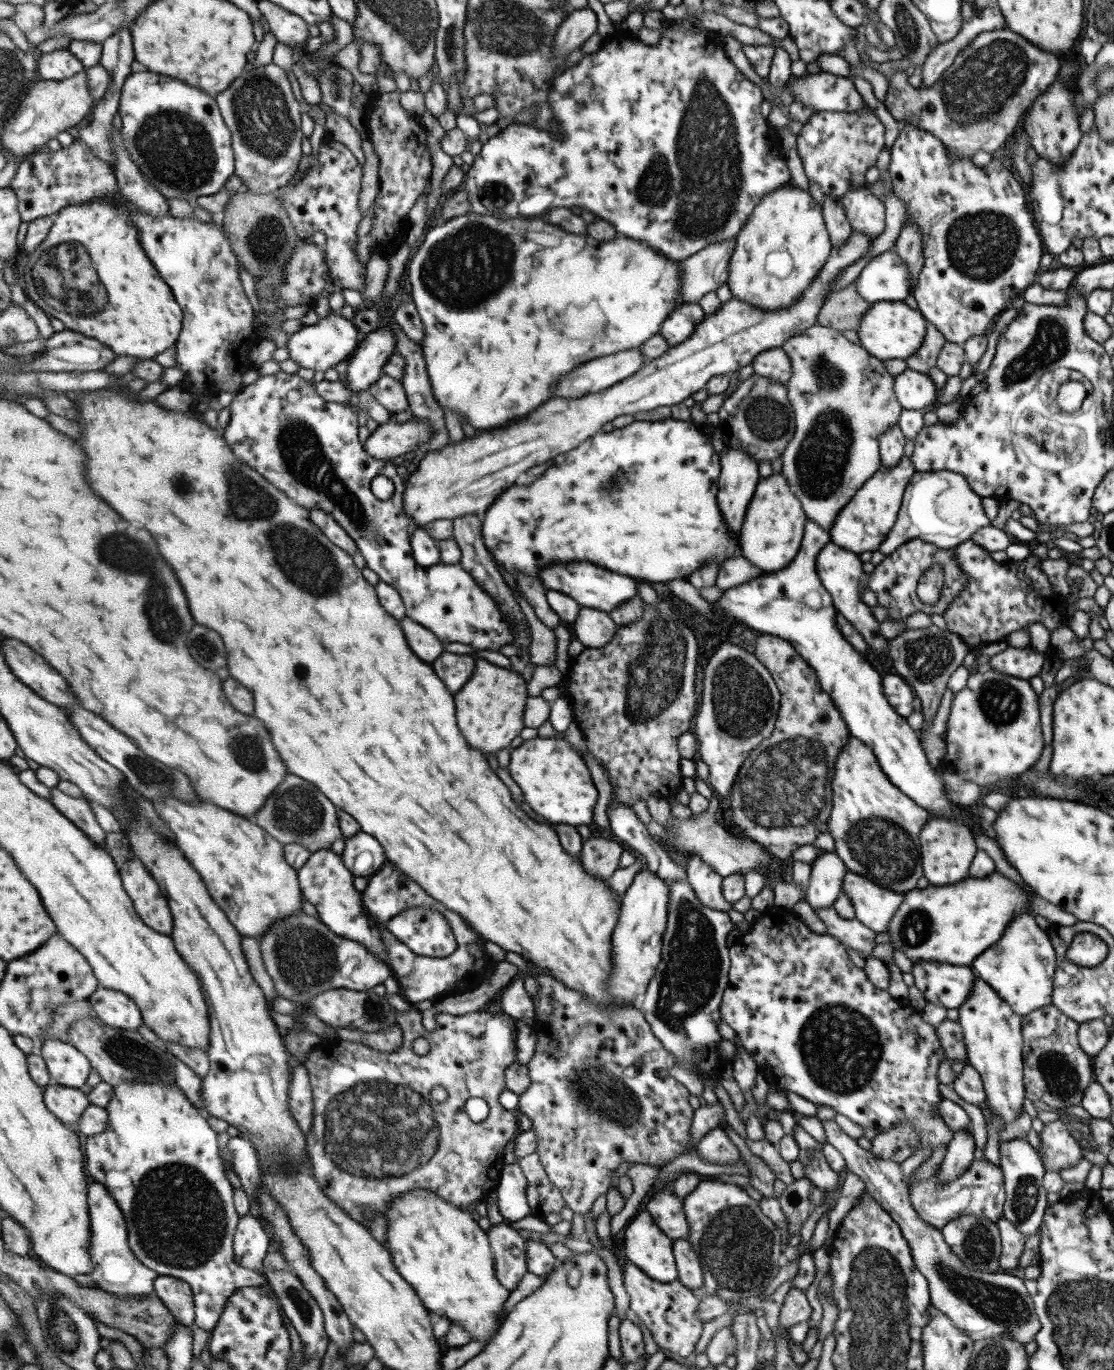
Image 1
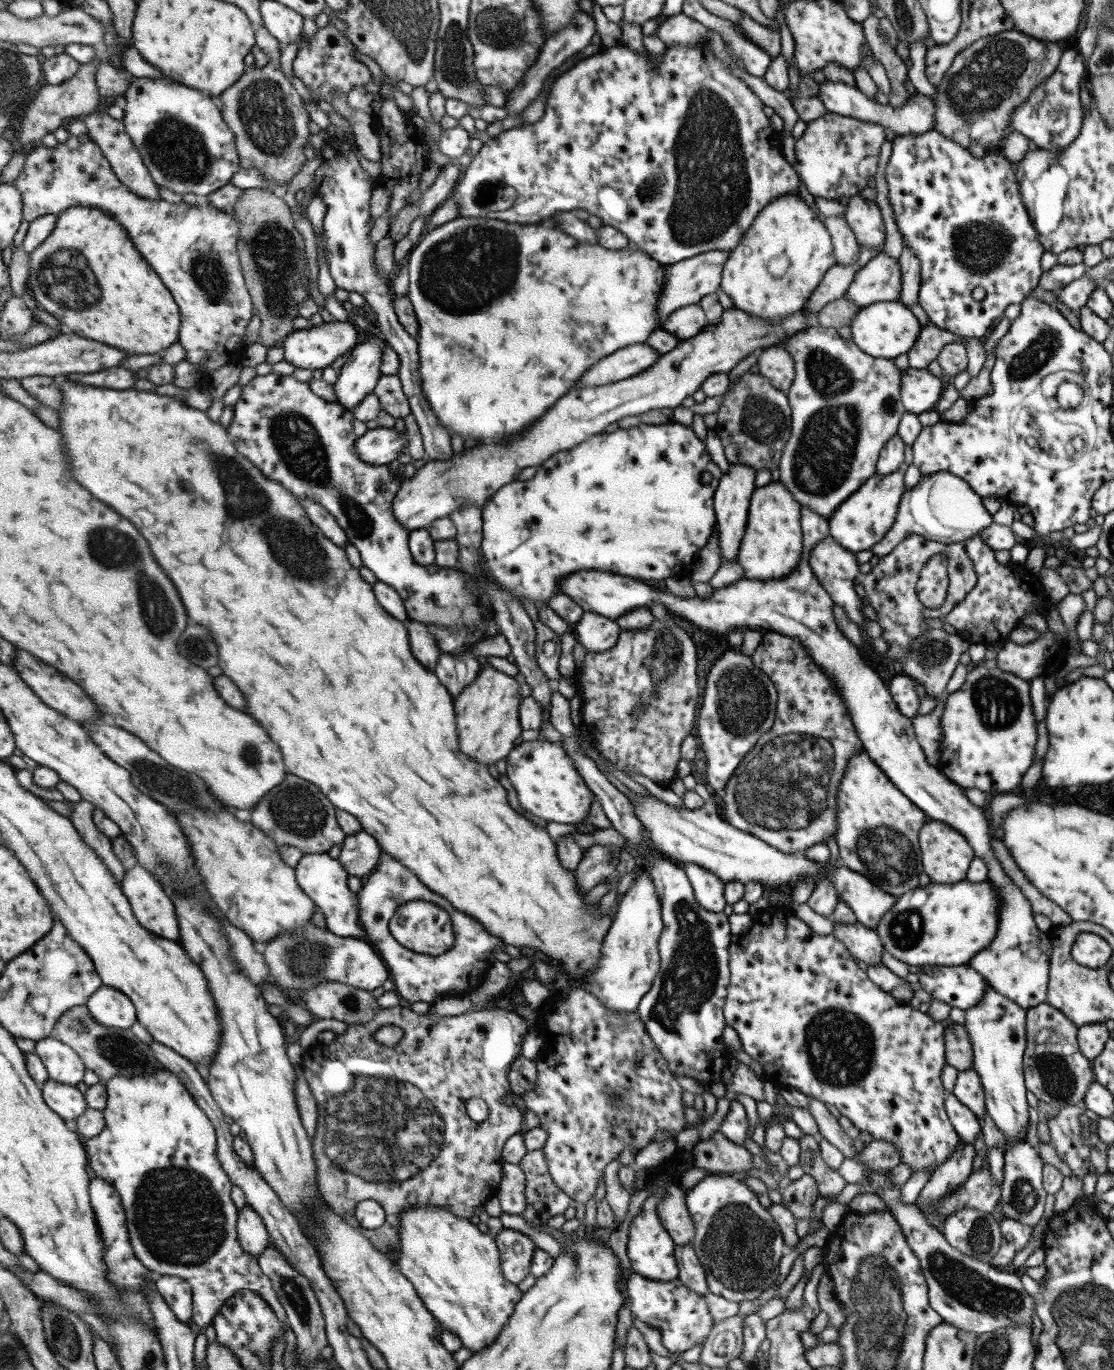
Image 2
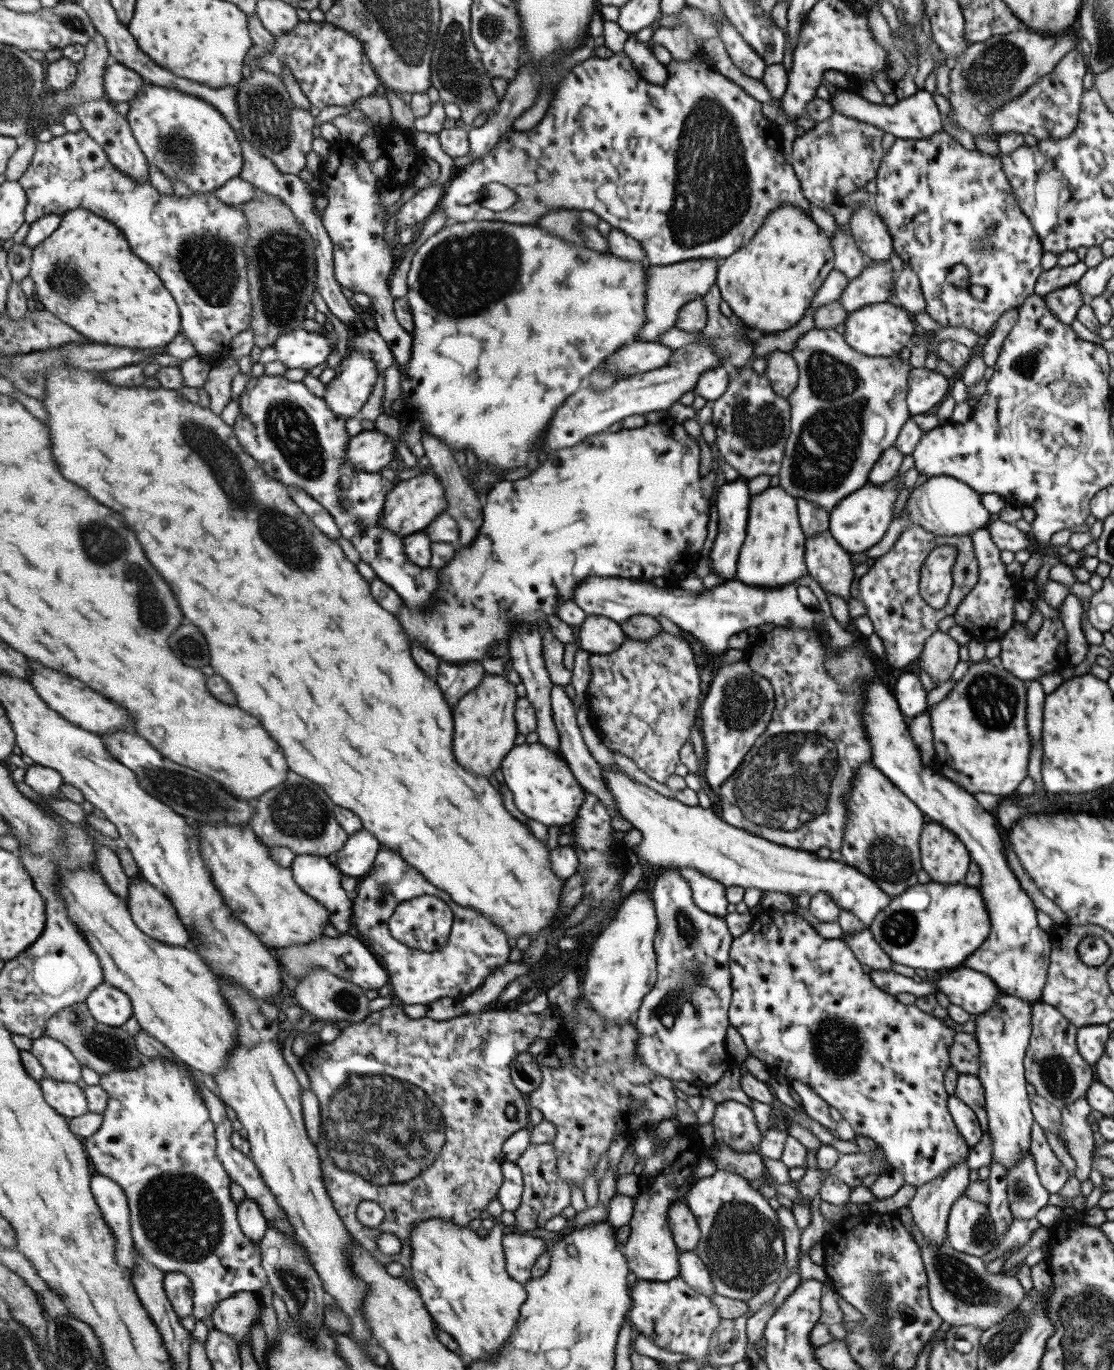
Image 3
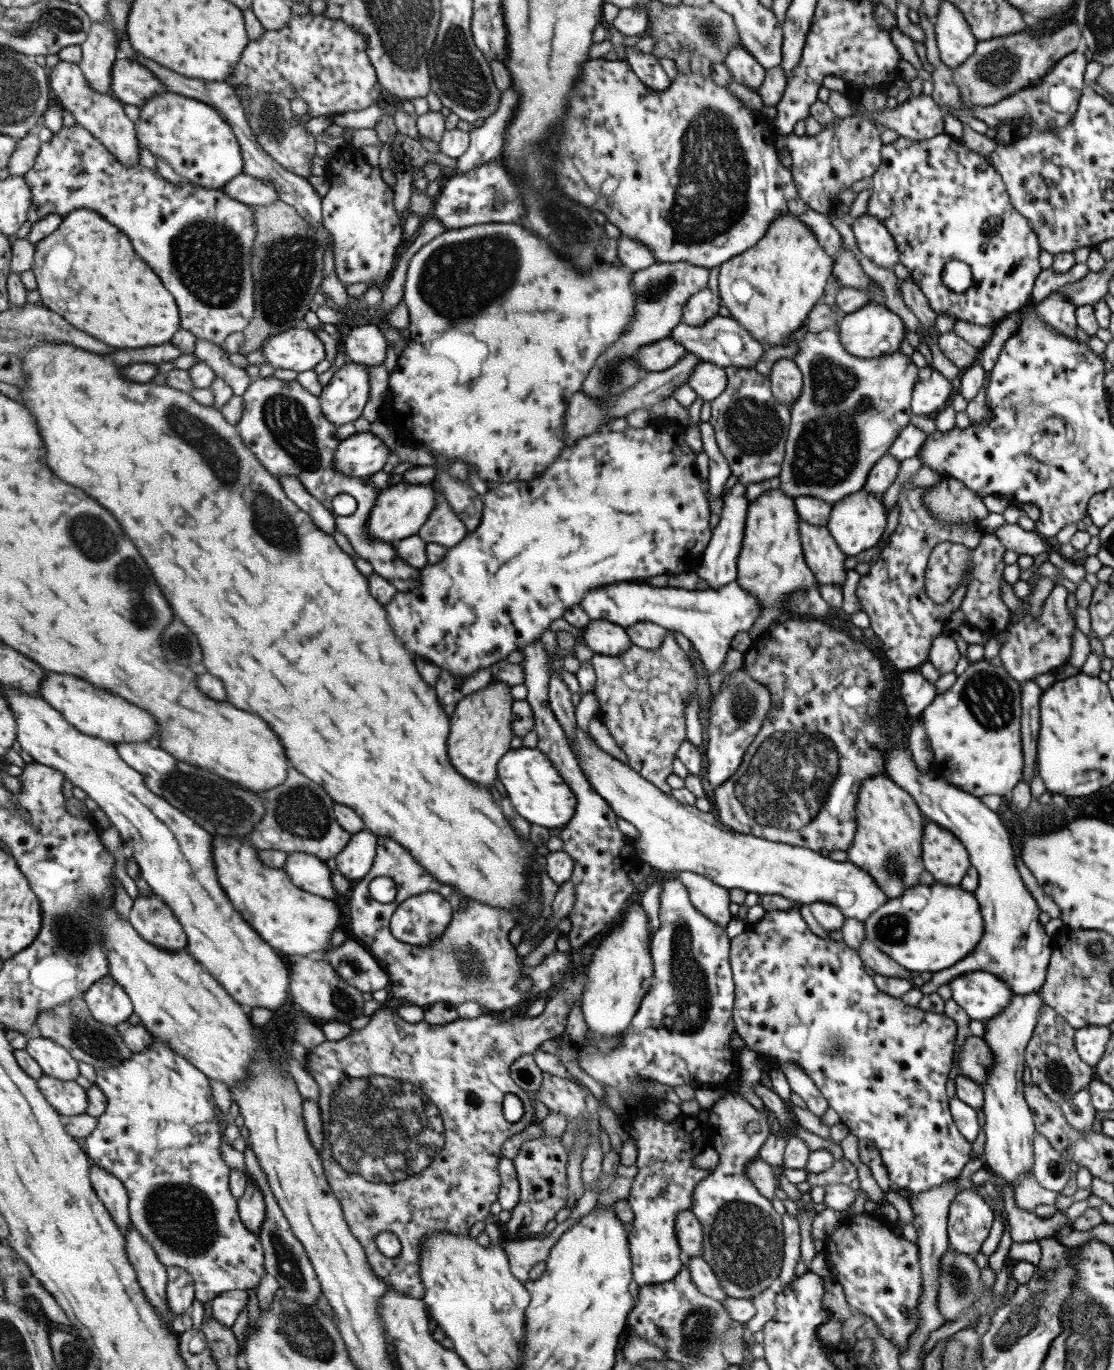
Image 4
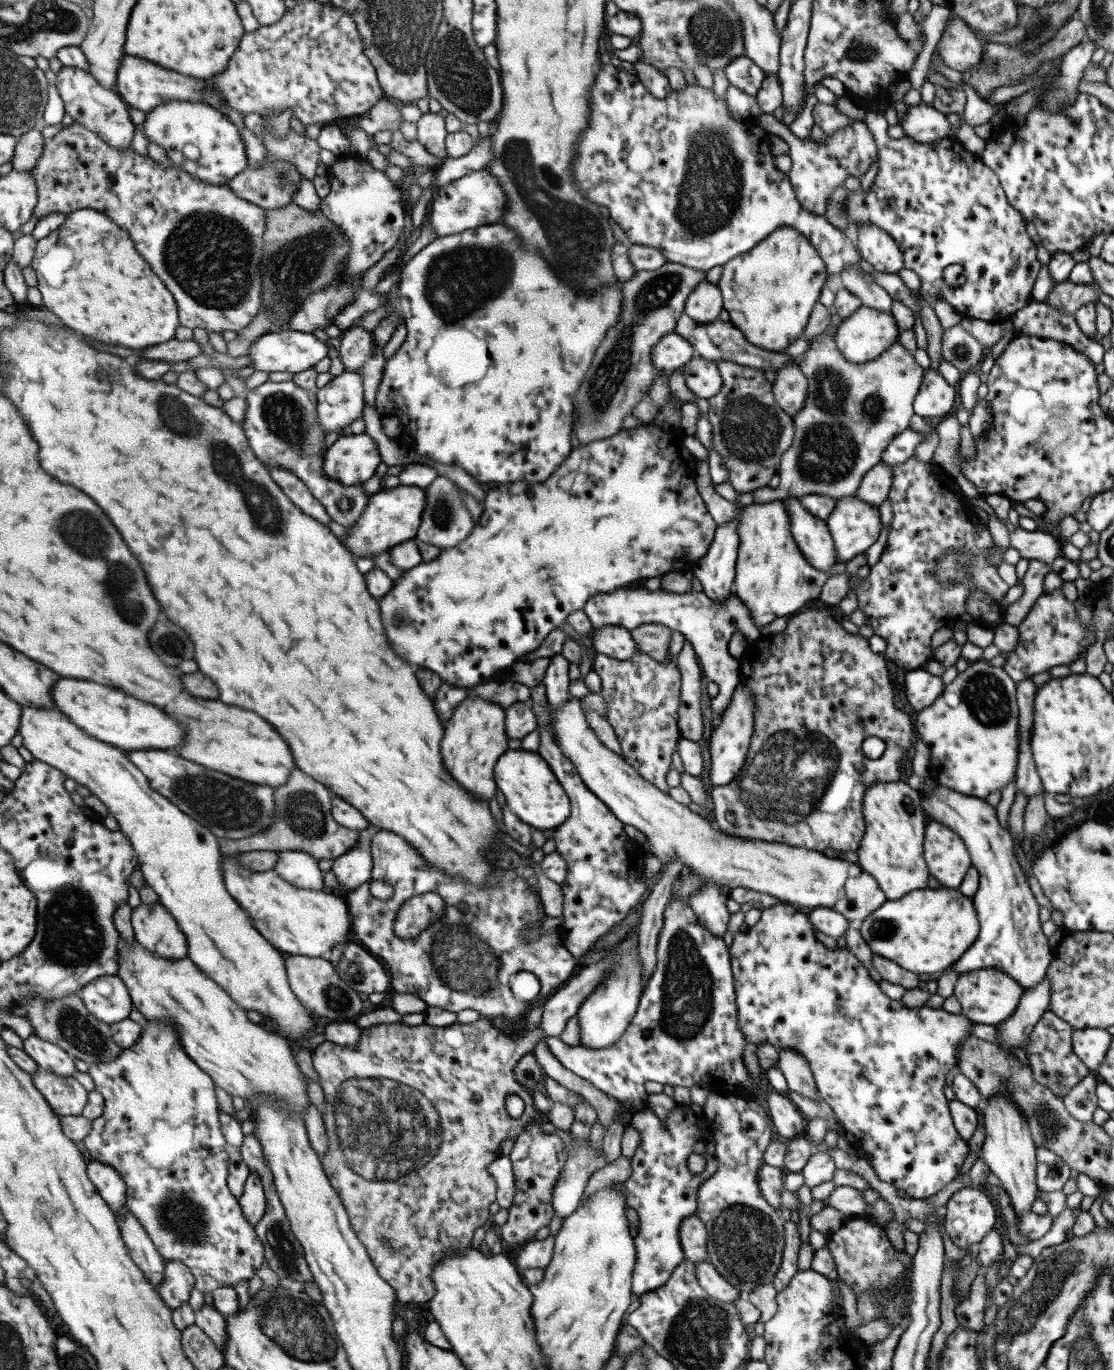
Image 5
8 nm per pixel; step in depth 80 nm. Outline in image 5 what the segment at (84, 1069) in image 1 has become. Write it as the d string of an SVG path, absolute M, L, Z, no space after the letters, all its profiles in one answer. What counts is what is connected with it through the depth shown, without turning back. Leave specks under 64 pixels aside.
M36 1034L23 1039L23 1050L37 1062L40 1068L59 1077L74 1077L78 1072L78 1066L69 1051Z

